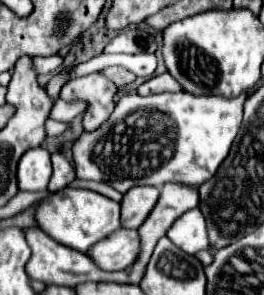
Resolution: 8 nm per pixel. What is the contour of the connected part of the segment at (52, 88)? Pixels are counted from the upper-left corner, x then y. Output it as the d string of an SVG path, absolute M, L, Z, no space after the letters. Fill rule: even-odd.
M69 66L69 68L65 68L65 70L61 70L59 74L55 74L49 82L47 82L47 94L49 94L49 98L53 98L53 102L59 98L59 90L63 88L63 84L67 82L67 74L69 74L69 70L71 70L73 66Z

